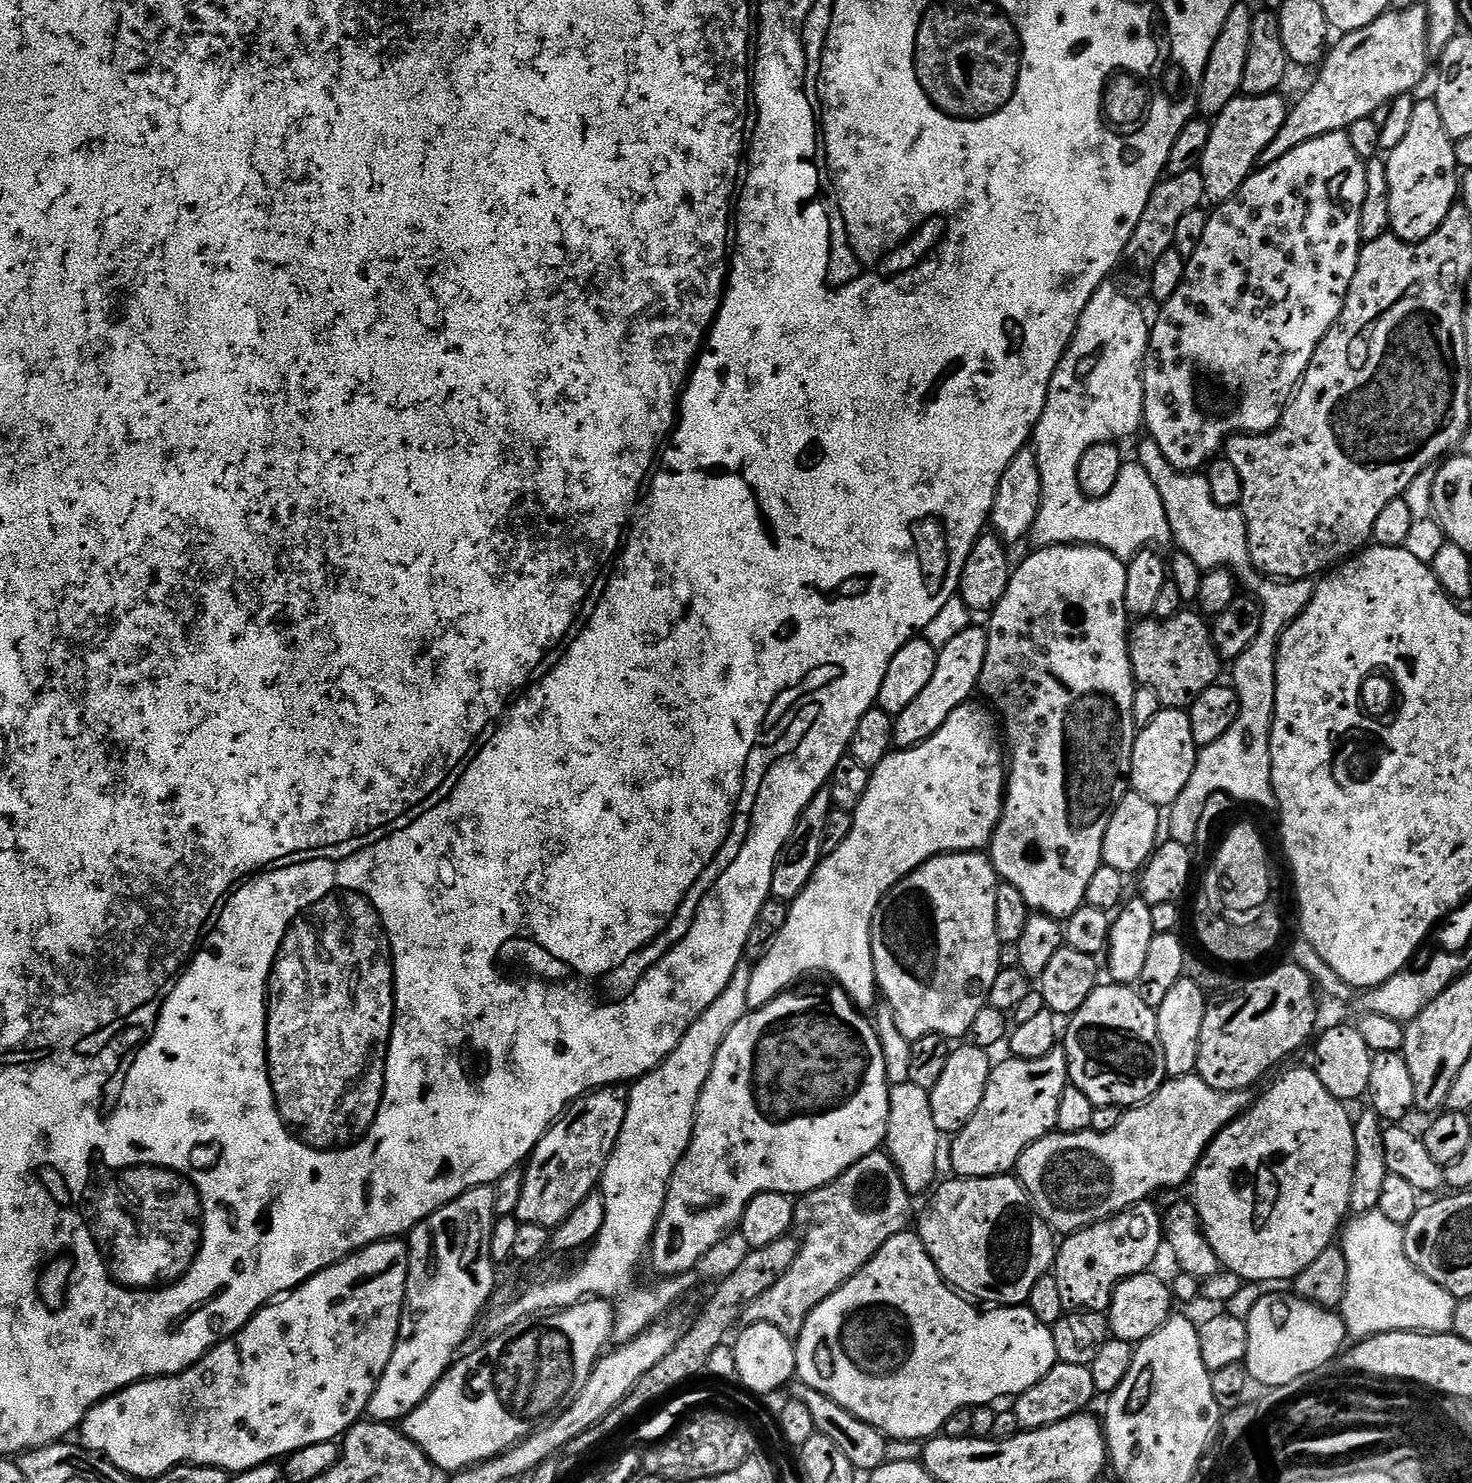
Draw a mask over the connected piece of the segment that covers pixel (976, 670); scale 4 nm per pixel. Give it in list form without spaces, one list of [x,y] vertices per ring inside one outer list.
[[[964,628],[956,632],[944,645],[939,645],[936,653],[934,672],[906,710],[895,713],[892,726],[892,743],[897,749],[912,748],[928,740],[944,725],[946,718],[958,710],[958,706],[973,699],[972,691],[977,691],[982,672],[982,662],[986,658],[987,631],[980,628]]]

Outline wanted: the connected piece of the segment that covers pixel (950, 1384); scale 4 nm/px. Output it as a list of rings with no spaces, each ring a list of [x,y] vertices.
[[[905,1230],[890,1238],[878,1249],[875,1256],[849,1280],[840,1285],[840,1289],[830,1294],[818,1307],[811,1312],[802,1326],[800,1335],[795,1337],[796,1345],[796,1376],[799,1383],[810,1386],[822,1394],[826,1394],[838,1406],[850,1410],[862,1422],[874,1426],[885,1437],[896,1440],[927,1441],[935,1437],[943,1429],[944,1423],[959,1408],[973,1409],[977,1406],[988,1406],[992,1400],[1000,1400],[1003,1396],[1015,1398],[1021,1396],[1030,1386],[1034,1386],[1058,1362],[1054,1350],[1054,1338],[1049,1325],[1043,1324],[1026,1306],[988,1306],[979,1312],[977,1305],[971,1299],[965,1298],[955,1291],[951,1284],[945,1284],[940,1271],[934,1266],[930,1254],[925,1250],[923,1242],[915,1231]]]

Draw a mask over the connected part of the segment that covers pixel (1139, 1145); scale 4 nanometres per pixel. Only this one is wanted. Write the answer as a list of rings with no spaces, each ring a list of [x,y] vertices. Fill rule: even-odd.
[[[1195,1074],[1191,1076],[1178,1076],[1175,1078],[1165,1079],[1164,1085],[1151,1096],[1149,1100],[1144,1101],[1127,1109],[1128,1112],[1109,1132],[1096,1132],[1097,1130],[1089,1130],[1086,1132],[1062,1132],[1053,1130],[1048,1135],[1043,1136],[1038,1142],[1033,1144],[1023,1152],[1020,1156],[1018,1165],[1018,1179],[1020,1184],[1028,1191],[1028,1198],[1033,1208],[1036,1210],[1037,1216],[1044,1219],[1045,1224],[1049,1229],[1060,1231],[1060,1234],[1071,1234],[1077,1232],[1079,1228],[1085,1228],[1090,1224],[1097,1224],[1102,1220],[1108,1220],[1111,1216],[1116,1216],[1119,1212],[1125,1212],[1128,1208],[1132,1208],[1138,1202],[1137,1197],[1144,1198],[1147,1192],[1152,1192],[1161,1184],[1164,1188],[1176,1188],[1179,1184],[1189,1183],[1190,1177],[1195,1173],[1196,1165],[1200,1163],[1204,1152],[1208,1145],[1212,1143],[1219,1132],[1223,1128],[1228,1127],[1232,1121],[1237,1120],[1242,1113],[1251,1108],[1254,1103],[1254,1096],[1251,1091],[1245,1090],[1242,1092],[1219,1092],[1214,1090],[1214,1086],[1206,1086],[1206,1082],[1201,1076]]]

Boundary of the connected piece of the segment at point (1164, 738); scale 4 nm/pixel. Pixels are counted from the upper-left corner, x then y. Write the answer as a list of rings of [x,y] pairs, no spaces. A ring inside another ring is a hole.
[[[1164,708],[1145,728],[1139,729],[1132,747],[1131,791],[1142,794],[1151,804],[1171,806],[1186,790],[1194,766],[1198,749],[1194,742],[1194,730],[1190,730],[1187,711],[1179,708]]]

